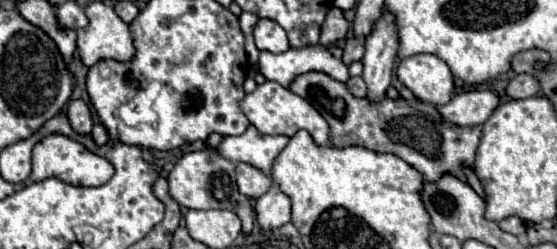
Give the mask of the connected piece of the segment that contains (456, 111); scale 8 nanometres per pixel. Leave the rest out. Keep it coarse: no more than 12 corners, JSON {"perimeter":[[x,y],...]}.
{"perimeter":[[464,91],[438,107],[444,121],[482,125],[498,107],[494,91]]}

